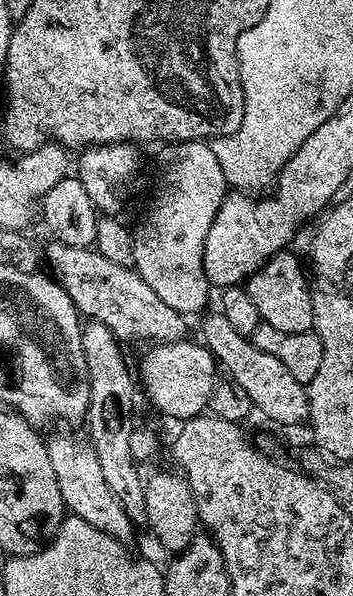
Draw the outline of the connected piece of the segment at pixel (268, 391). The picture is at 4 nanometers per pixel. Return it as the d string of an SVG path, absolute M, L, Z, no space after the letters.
M220 314L210 316L202 324L201 343L210 349L215 361L226 371L225 375L233 380L235 384L244 389L244 394L248 394L251 405L258 408L267 416L267 421L273 422L275 419L293 420L310 415L310 403L301 403L300 396L307 393L307 389L292 374L288 374L288 369L272 354L264 354L264 350L256 350L256 346L245 335L232 330L228 323L228 318Z

